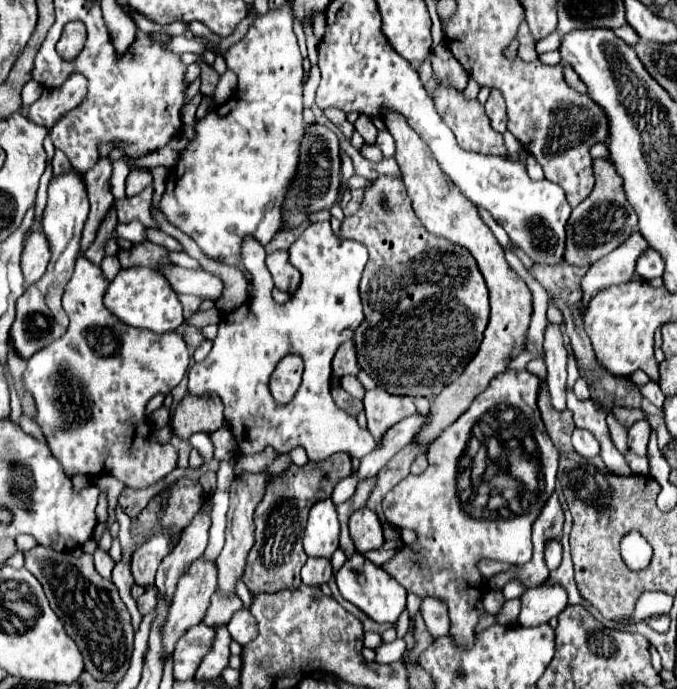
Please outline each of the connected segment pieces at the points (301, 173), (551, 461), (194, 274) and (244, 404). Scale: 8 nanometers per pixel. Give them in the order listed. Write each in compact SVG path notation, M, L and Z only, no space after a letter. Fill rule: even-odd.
M313 124L305 130L305 144L301 144L301 168L297 170L297 180L293 182L293 192L289 192L289 204L285 204L285 226L299 226L307 220L309 212L319 212L331 208L337 200L341 184L341 158L337 136L321 126Z
M505 370L501 376L495 376L489 386L481 394L477 394L471 406L429 446L427 470L421 476L407 476L405 480L401 480L383 500L385 518L393 526L411 528L417 532L417 540L409 546L405 544L395 558L383 564L383 570L387 570L401 586L405 586L407 592L413 592L419 598L433 596L447 604L451 620L449 636L461 650L469 650L475 644L475 626L485 612L482 601L487 587L483 586L484 579L477 563L483 558L507 562L513 566L529 562L533 552L531 526L555 490L559 452L549 440L537 408L539 382L541 378L527 370ZM497 404L513 404L513 408L521 408L521 412L529 416L529 424L533 424L533 440L537 440L543 490L537 500L533 500L531 510L527 514L515 516L513 520L469 520L469 516L461 512L461 504L457 500L457 460L461 458L461 452L469 442L473 424L477 424L477 420L489 408L497 408Z
M175 264L161 266L159 272L169 280L171 288L177 294L195 294L199 298L219 298L223 292L223 284L217 276L205 270L187 270Z
M317 222L311 224L303 234L297 238L297 242L289 249L289 261L301 272L301 284L297 292L291 296L287 304L275 304L272 298L272 290L275 287L271 274L265 266L266 252L255 240L245 238L245 260L243 264L253 274L251 280L251 294L249 298L227 312L221 312L219 322L219 334L213 340L213 348L209 356L195 364L188 373L188 392L201 396L204 392L215 392L221 396L225 406L225 420L229 424L229 430L237 442L239 454L253 456L261 454L265 446L273 446L277 454L291 452L295 446L302 446L308 458L312 462L319 462L329 458L337 452L347 452L349 456L363 458L375 448L375 440L367 428L361 428L349 412L341 410L333 398L331 398L331 360L337 352L337 348L353 338L353 328L361 324L361 298L359 298L359 280L363 274L363 268L369 260L369 252L361 242L349 242L349 240L337 240L337 236L331 230L329 222ZM287 354L299 354L305 360L305 374L303 382L287 404L275 404L273 396L269 392L269 376L275 370L277 362Z

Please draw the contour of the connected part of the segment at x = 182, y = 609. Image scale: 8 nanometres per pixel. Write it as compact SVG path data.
M197 558L189 566L187 574L177 584L177 592L175 592L173 604L169 608L169 618L167 618L167 624L163 628L163 644L165 644L165 650L169 650L169 642L177 642L177 638L183 636L183 630L185 628L191 628L191 626L203 622L203 618L207 614L207 608L211 604L211 596L213 596L213 590L215 588L217 588L217 562L215 560Z

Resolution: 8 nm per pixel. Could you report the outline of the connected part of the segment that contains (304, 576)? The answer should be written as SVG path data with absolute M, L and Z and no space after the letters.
M309 558L301 570L301 582L307 586L319 586L333 578L331 562L325 558Z

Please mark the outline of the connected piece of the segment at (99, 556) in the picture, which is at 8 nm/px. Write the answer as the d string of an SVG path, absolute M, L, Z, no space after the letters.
M97 548L93 556L95 556L95 568L97 568L97 572L99 572L103 578L111 578L111 570L113 570L113 566L115 566L115 562L111 560L111 556L109 556L107 552L103 552L101 548Z

